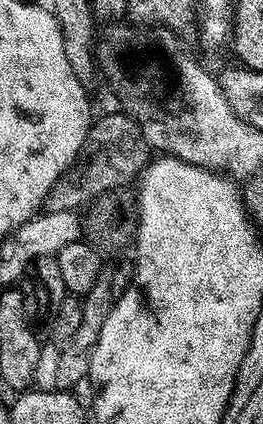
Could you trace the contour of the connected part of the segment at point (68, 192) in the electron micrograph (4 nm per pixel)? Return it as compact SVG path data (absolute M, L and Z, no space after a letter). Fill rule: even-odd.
M115 110L107 116L100 117L99 120L97 117L91 123L90 133L82 143L81 150L78 151L77 160L48 190L44 201L45 211L78 210L102 192L113 188L125 189L133 185L144 167L142 148L144 149L142 131L131 116L127 116L121 110Z

